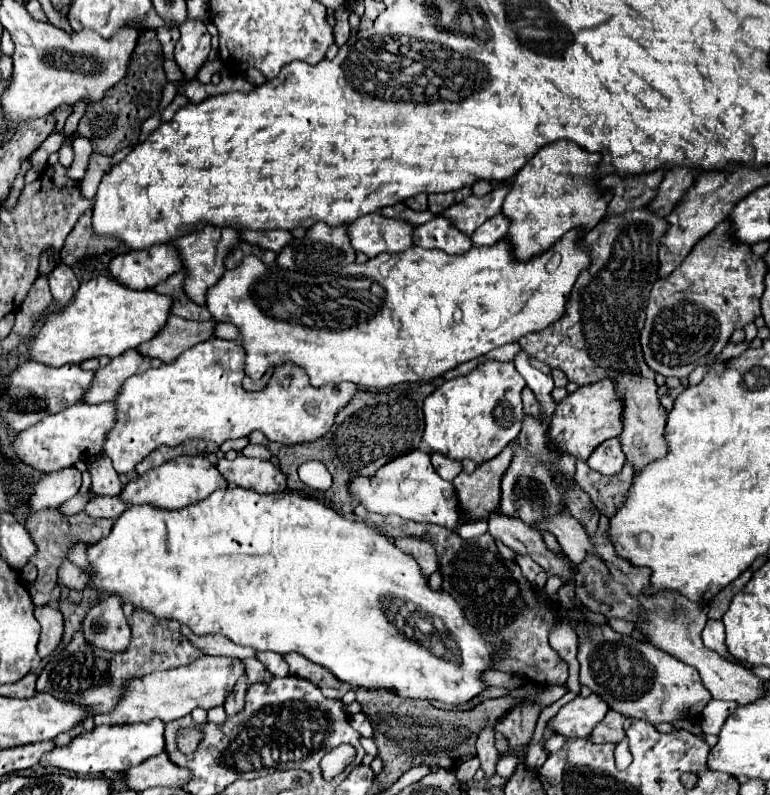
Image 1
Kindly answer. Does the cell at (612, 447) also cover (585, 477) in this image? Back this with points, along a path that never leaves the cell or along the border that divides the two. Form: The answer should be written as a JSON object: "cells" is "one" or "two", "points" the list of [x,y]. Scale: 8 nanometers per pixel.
{"cells":"two","points":[[586,461],[588,467],[606,477],[619,475],[619,472],[621,472],[626,463]]}

